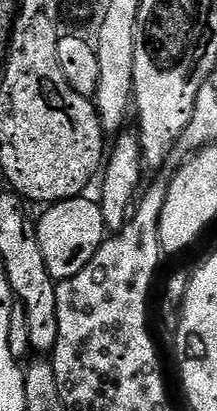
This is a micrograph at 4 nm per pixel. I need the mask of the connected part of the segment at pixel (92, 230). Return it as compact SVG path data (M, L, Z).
M79 197L65 199L59 203L51 203L39 219L36 219L40 253L44 253L44 265L55 281L68 277L76 277L88 261L100 249L100 245L108 238L104 213L99 209L93 198Z

